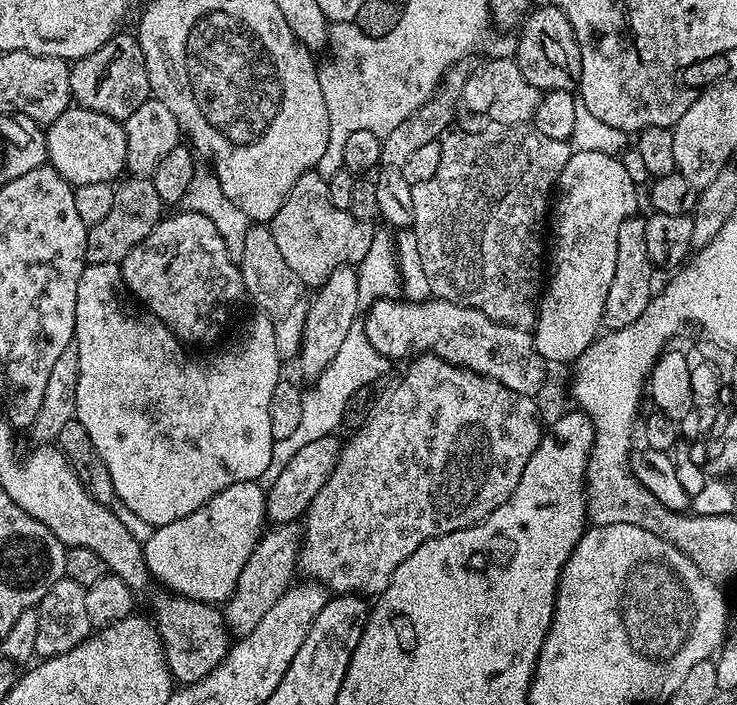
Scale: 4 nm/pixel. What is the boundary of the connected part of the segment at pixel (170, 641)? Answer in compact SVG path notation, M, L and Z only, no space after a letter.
M160 590L152 600L150 616L165 647L164 661L177 685L193 684L206 678L222 662L222 658L226 658L230 633L219 607L204 604L200 600L188 600L171 590Z

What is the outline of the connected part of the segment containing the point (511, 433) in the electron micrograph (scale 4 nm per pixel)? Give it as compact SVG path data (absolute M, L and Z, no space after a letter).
M421 354L411 361L408 373L393 386L389 392L384 392L376 400L376 405L372 408L372 413L368 416L368 421L349 438L341 447L340 457L330 474L326 478L326 486L318 490L314 502L310 502L308 511L302 517L302 539L300 541L300 559L298 568L301 573L305 572L305 577L314 578L315 583L323 584L332 594L355 594L365 598L375 598L390 586L390 578L394 578L394 570L422 546L435 536L450 534L454 530L468 528L471 524L479 524L485 520L510 494L514 494L514 486L522 478L522 470L526 470L526 462L530 454L538 446L542 435L540 428L540 412L536 409L537 401L531 396L519 396L514 394L502 382L498 382L489 376L483 376L477 372L471 372L469 368L460 368L457 364L452 364L444 360L441 356L431 354Z

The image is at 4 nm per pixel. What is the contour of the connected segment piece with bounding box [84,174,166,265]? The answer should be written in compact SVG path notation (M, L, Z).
M125 175L114 187L114 203L106 218L88 228L84 247L85 261L88 264L123 265L130 250L134 250L134 246L141 244L160 225L165 208L166 205L158 198L158 190L154 190L151 178Z

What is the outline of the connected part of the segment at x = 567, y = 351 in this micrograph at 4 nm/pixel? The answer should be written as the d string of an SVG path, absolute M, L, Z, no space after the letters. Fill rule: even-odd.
M576 150L573 151L570 162L566 162L566 166L562 170L560 179L557 180L554 189L554 207L550 212L550 271L547 273L546 287L543 289L540 297L540 311L536 313L536 327L534 329L536 349L549 365L571 365L592 345L592 341L596 339L601 331L604 322L606 294L610 291L610 282L614 278L614 265L618 262L618 226L622 226L622 222L626 222L626 218L637 211L636 192L638 192L638 186L626 174L626 169L619 155L611 156L610 154Z

